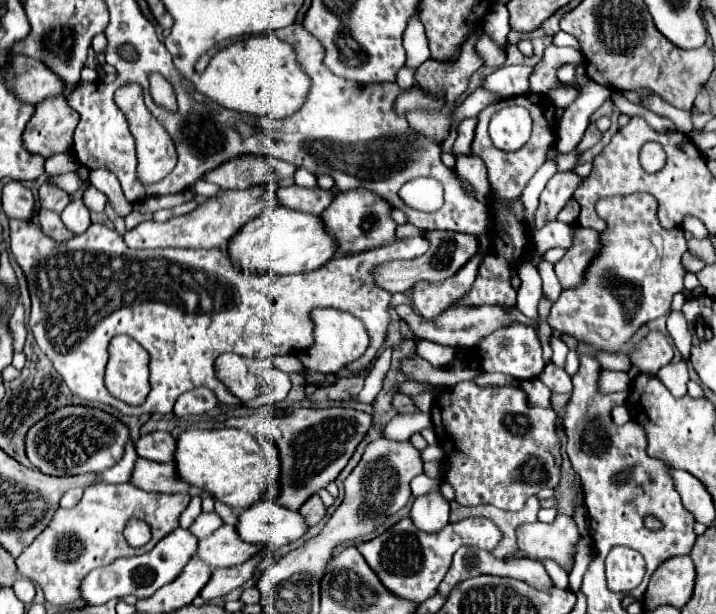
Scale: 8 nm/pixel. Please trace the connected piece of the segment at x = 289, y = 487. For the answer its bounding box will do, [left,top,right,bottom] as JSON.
[257,407,371,509]

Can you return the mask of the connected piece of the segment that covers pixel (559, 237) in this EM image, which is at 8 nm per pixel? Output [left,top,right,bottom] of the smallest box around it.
[533,221,575,251]

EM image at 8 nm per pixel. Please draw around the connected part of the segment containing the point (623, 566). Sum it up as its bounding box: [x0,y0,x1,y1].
[605,547,645,591]

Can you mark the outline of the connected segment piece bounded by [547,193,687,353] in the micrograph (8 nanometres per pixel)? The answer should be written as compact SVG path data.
M631 193L629 197L605 197L597 201L601 219L605 219L607 229L599 233L599 249L583 273L581 285L573 289L563 289L555 305L551 307L549 325L557 331L563 331L575 337L579 343L589 343L607 353L619 353L619 349L643 327L647 321L653 321L669 313L671 299L677 291L683 289L685 269L681 257L687 251L687 241L683 229L663 229L657 221L657 199L649 193Z

